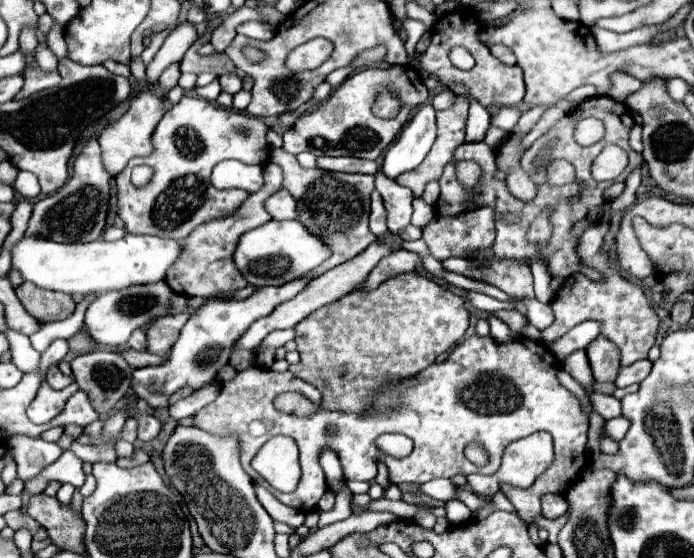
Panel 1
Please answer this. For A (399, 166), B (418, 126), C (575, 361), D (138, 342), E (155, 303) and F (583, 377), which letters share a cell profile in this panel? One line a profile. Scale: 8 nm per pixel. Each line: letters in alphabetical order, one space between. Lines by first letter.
A B
C F
D
E

